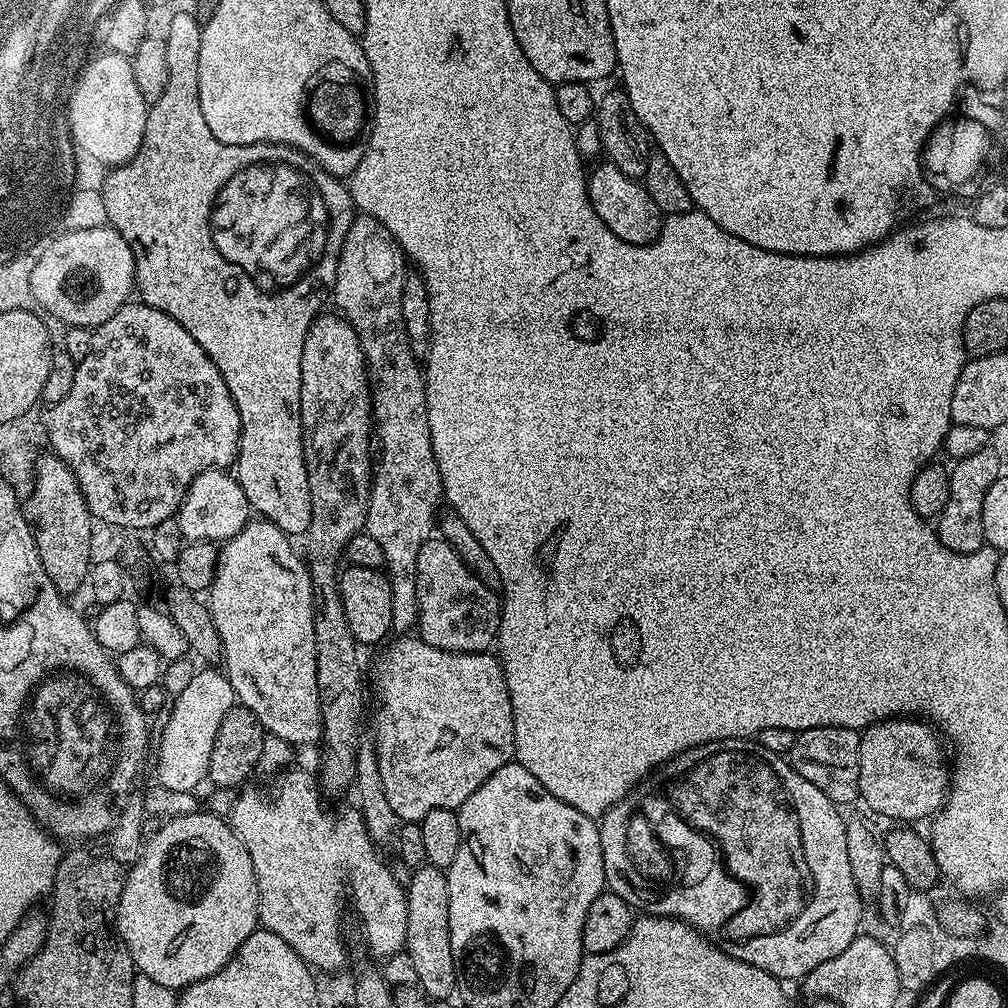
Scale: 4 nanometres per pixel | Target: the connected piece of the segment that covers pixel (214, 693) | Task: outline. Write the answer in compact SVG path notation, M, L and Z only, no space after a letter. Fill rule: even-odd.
M219 669L202 670L183 683L170 716L160 730L156 758L157 783L172 791L191 792L197 789L202 780L207 779L220 724L235 702L233 687L227 675Z

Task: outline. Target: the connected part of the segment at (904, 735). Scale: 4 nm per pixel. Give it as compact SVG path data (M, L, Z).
M893 718L863 729L860 738L860 765L858 766L859 799L865 800L877 817L885 816L892 822L916 822L935 817L948 799L950 787L950 760L944 757L945 741L933 725L920 718Z

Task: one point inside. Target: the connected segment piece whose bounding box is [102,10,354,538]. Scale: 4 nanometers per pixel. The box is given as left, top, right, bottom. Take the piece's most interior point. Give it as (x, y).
(239, 244)

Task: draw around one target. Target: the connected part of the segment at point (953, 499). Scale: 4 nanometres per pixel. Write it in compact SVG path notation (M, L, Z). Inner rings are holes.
M989 446L978 450L978 454L970 454L970 458L962 458L951 465L950 498L946 498L946 506L934 524L934 531L940 544L958 554L969 556L974 550L985 547L982 530L982 502L986 502L986 490L994 486L994 482L1002 474L1000 456Z

